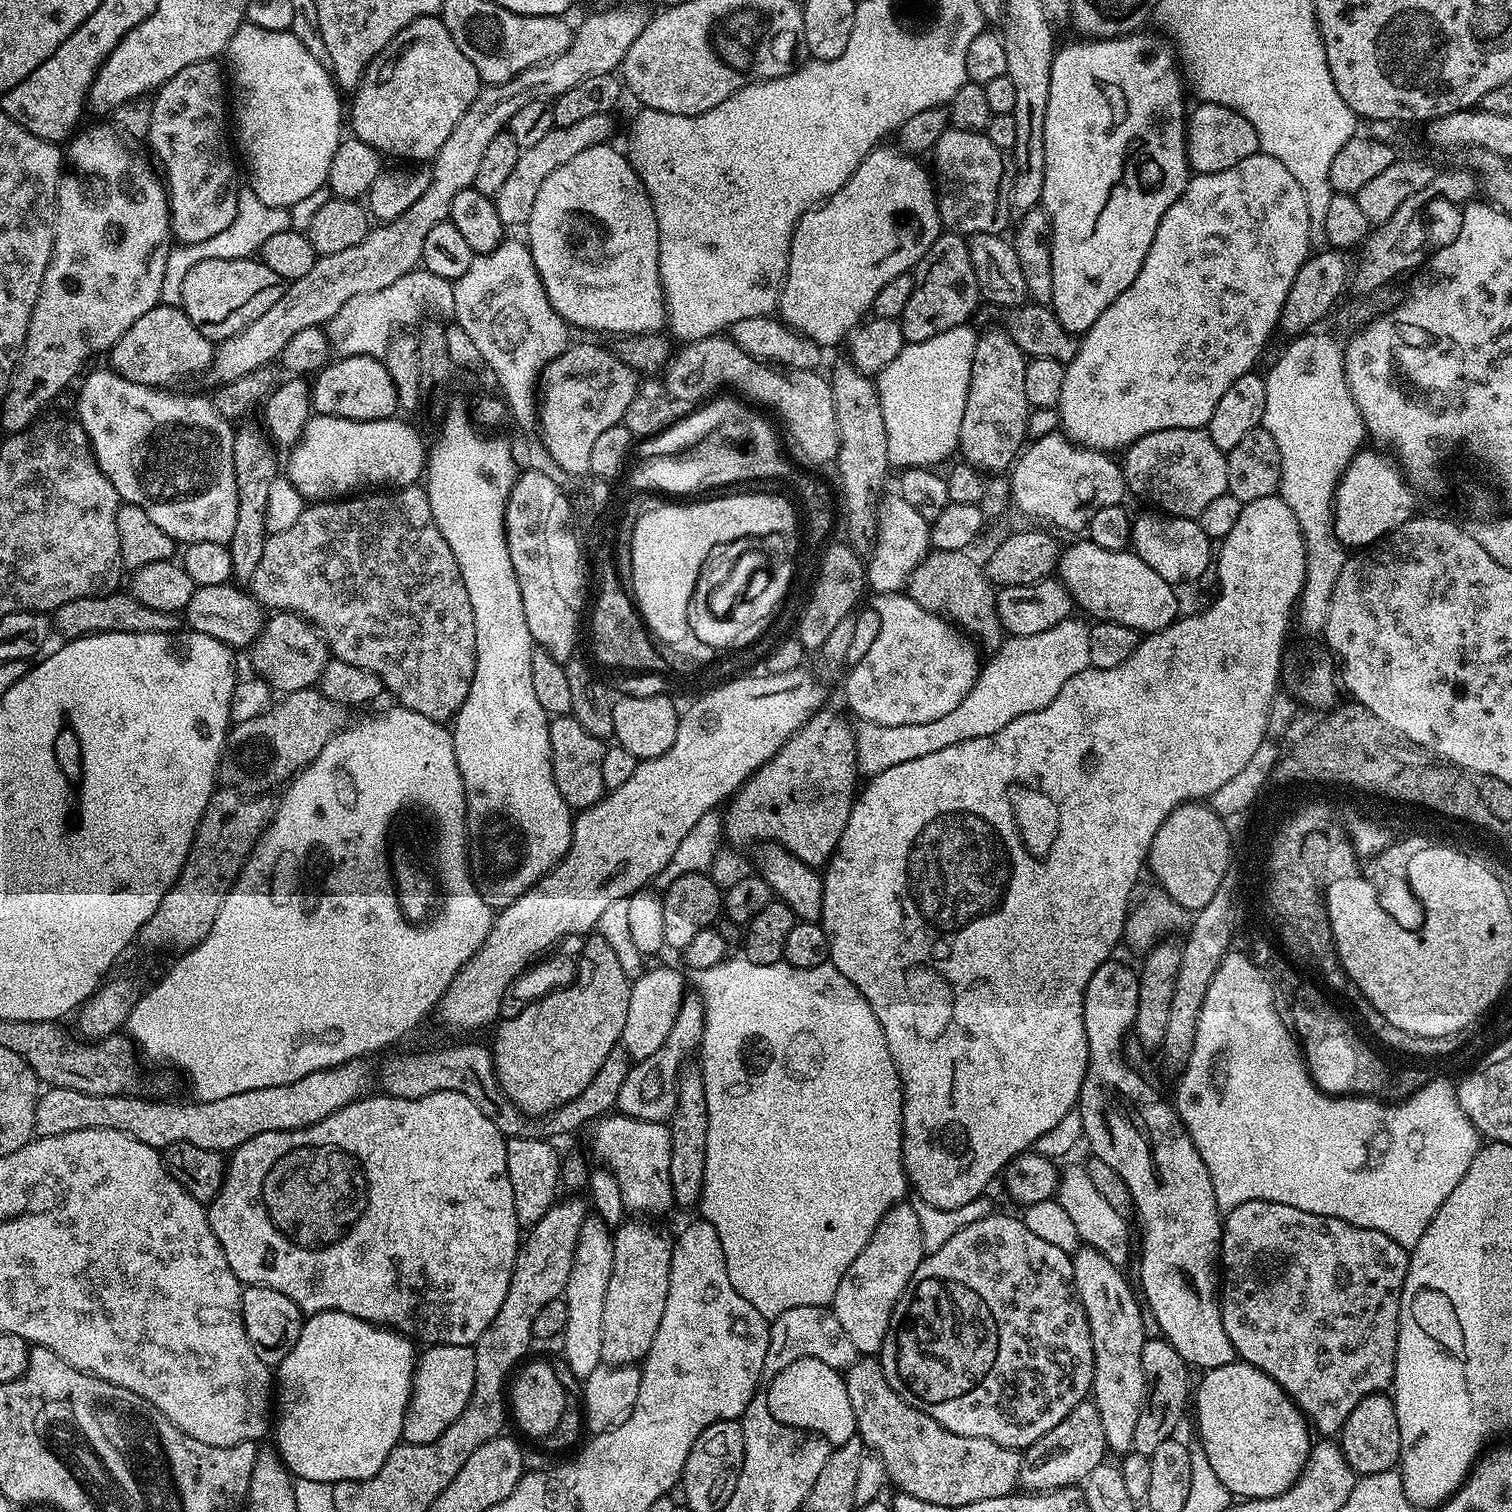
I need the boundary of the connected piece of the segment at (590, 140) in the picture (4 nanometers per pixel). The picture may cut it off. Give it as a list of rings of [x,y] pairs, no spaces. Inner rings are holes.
[[[603,112],[602,114],[593,114],[590,118],[582,118],[582,122],[574,122],[574,126],[566,126],[565,128],[554,126],[536,145],[523,149],[510,178],[506,178],[502,190],[497,192],[494,197],[496,209],[504,225],[523,225],[527,221],[534,206],[534,198],[538,194],[542,182],[547,176],[554,174],[554,170],[558,170],[558,166],[570,162],[570,158],[574,158],[574,154],[578,154],[590,146],[611,141],[613,139],[611,137],[612,118],[609,113]]]

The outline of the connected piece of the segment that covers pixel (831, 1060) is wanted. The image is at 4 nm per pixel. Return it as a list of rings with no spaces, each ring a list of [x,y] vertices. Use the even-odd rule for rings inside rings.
[[[726,958],[718,966],[710,966],[710,970],[695,973],[694,979],[704,1004],[704,1037],[700,1039],[698,1067],[704,1075],[708,1111],[706,1174],[698,1205],[699,1215],[718,1230],[722,1254],[726,1258],[726,1274],[730,1274],[734,1290],[738,1290],[758,1314],[775,1318],[786,1310],[794,1310],[794,1306],[823,1308],[831,1305],[837,1299],[846,1270],[850,1270],[850,1262],[866,1250],[878,1222],[882,1222],[884,1215],[910,1192],[902,1154],[900,1076],[890,1058],[882,1026],[878,1018],[874,1018],[870,1002],[866,1002],[860,991],[830,962],[813,968],[795,968],[783,962],[755,964],[743,958]]]

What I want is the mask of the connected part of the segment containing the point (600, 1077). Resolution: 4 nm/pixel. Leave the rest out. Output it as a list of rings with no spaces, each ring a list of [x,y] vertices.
[[[452,1044],[449,1048],[436,1048],[433,1052],[404,1052],[401,1056],[392,1056],[378,1068],[378,1088],[386,1096],[397,1096],[413,1100],[426,1098],[426,1094],[439,1092],[457,1092],[466,1094],[494,1126],[506,1138],[521,1136],[522,1138],[538,1138],[547,1140],[556,1136],[568,1136],[579,1130],[583,1124],[591,1125],[601,1116],[611,1113],[618,1102],[618,1090],[622,1090],[622,1082],[626,1082],[626,1074],[630,1067],[627,1052],[617,1050],[610,1053],[606,1062],[602,1062],[602,1070],[590,1078],[590,1086],[582,1090],[576,1098],[558,1106],[553,1112],[544,1116],[530,1116],[521,1112],[518,1105],[504,1093],[498,1078],[496,1067],[492,1061],[492,1053],[480,1044]]]

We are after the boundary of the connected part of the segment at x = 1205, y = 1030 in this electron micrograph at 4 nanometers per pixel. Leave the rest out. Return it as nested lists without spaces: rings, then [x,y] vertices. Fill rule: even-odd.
[[[1231,951],[1218,966],[1214,978],[1210,982],[1210,990],[1206,990],[1206,1002],[1202,1002],[1202,1014],[1198,1018],[1198,1030],[1194,1038],[1194,1050],[1187,1064],[1183,1065],[1180,1081],[1176,1086],[1180,1089],[1180,1104],[1178,1111],[1184,1129],[1190,1134],[1198,1154],[1202,1154],[1202,1162],[1206,1162],[1206,1170],[1210,1170],[1210,1182],[1214,1182],[1214,1198],[1217,1209],[1221,1213],[1234,1210],[1234,1206],[1242,1206],[1242,1202],[1265,1200],[1266,1202],[1282,1202],[1282,1206],[1294,1206],[1298,1210],[1306,1210],[1310,1214],[1338,1218],[1342,1222],[1350,1222],[1354,1226],[1362,1226],[1370,1230],[1378,1230],[1403,1248],[1413,1249],[1426,1234],[1426,1226],[1438,1214],[1442,1202],[1450,1198],[1454,1186],[1466,1178],[1470,1170],[1470,1162],[1480,1153],[1482,1137],[1476,1127],[1466,1118],[1462,1106],[1456,1097],[1456,1084],[1453,1081],[1435,1078],[1428,1084],[1423,1084],[1413,1096],[1408,1096],[1399,1102],[1385,1102],[1380,1098],[1365,1098],[1362,1096],[1329,1096],[1312,1080],[1308,1066],[1304,1062],[1299,1043],[1293,1029],[1279,1016],[1277,1005],[1266,1004],[1264,983],[1269,977],[1238,951]]]

